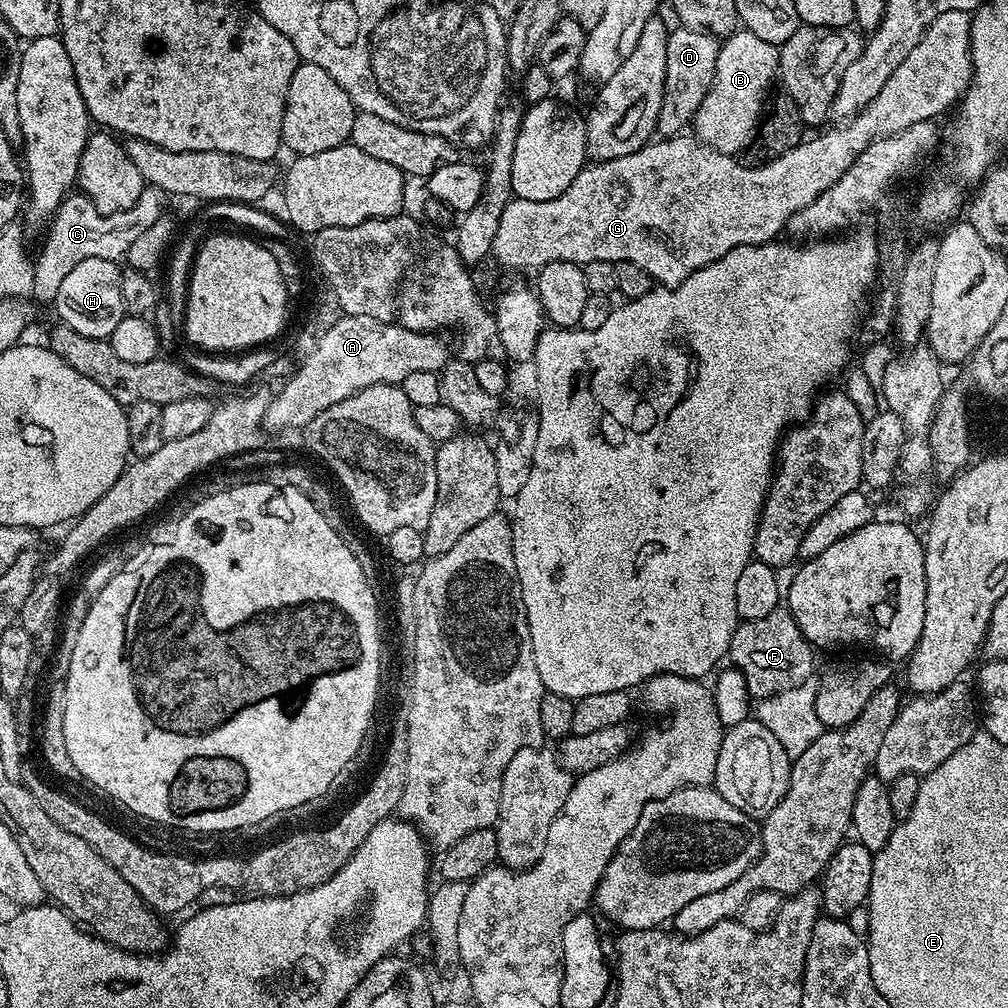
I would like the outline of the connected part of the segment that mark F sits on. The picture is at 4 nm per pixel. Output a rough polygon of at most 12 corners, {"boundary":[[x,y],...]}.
{"boundary":[[784,606],[740,620],[731,667],[757,701],[814,675]]}

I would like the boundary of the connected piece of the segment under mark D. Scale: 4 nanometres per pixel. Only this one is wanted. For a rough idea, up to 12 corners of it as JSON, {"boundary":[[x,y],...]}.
{"boundary":[[676,26],[666,42],[657,133],[691,125],[721,41]]}

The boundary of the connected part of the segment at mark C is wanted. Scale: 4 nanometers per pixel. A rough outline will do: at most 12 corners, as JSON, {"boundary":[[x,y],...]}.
{"boundary":[[145,186],[128,209],[100,213],[65,196],[35,253],[30,292],[55,301],[86,258],[119,261],[165,215]]}

